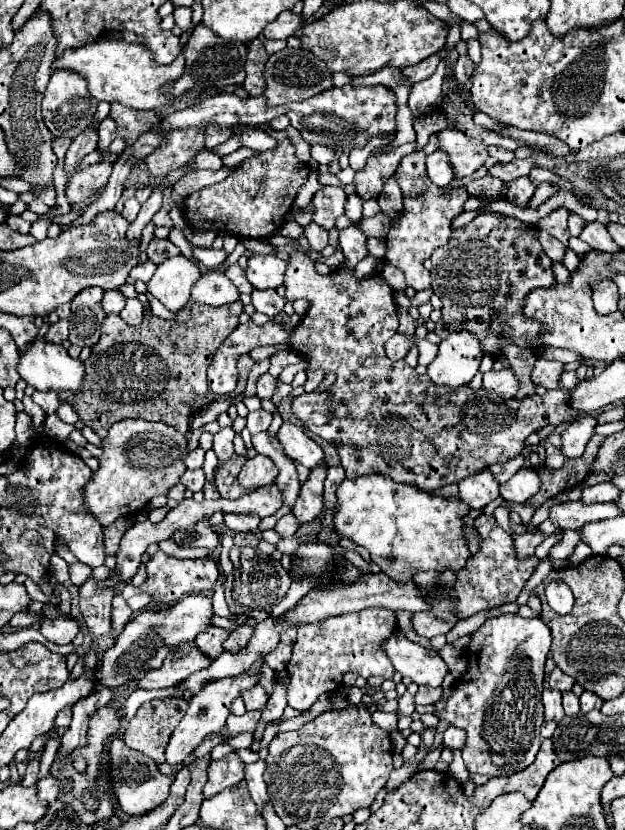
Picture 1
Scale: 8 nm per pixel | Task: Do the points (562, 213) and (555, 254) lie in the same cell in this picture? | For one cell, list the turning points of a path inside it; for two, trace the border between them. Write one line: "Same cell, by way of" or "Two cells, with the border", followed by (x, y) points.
Two cells, with the border (536, 227), (541, 228), (541, 230), (546, 230), (551, 236), (554, 236), (560, 243), (566, 245)

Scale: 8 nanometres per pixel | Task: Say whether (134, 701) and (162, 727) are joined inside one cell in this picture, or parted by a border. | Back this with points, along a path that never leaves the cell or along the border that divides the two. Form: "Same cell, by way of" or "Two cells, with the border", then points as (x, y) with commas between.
Two cells, with the border (125, 724), (128, 724), (130, 719), (137, 715), (137, 710), (143, 704), (151, 700), (182, 698), (189, 701)

